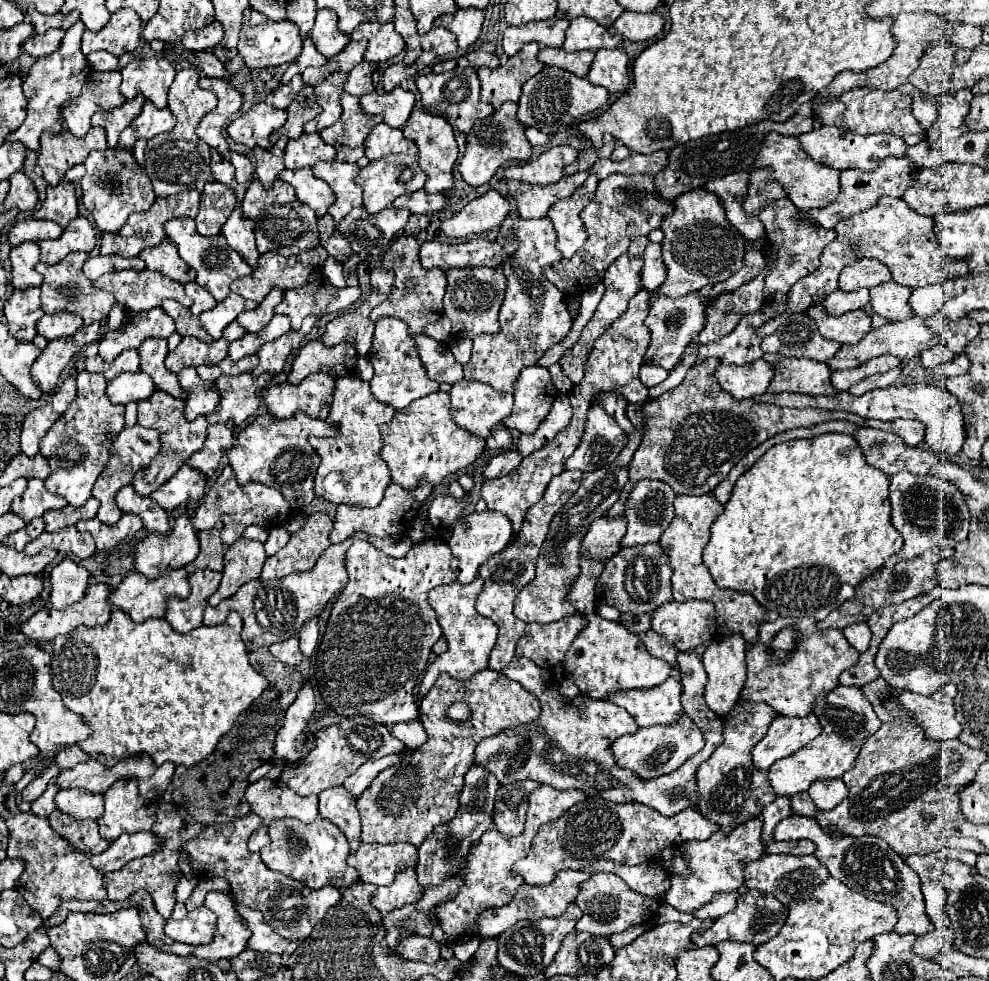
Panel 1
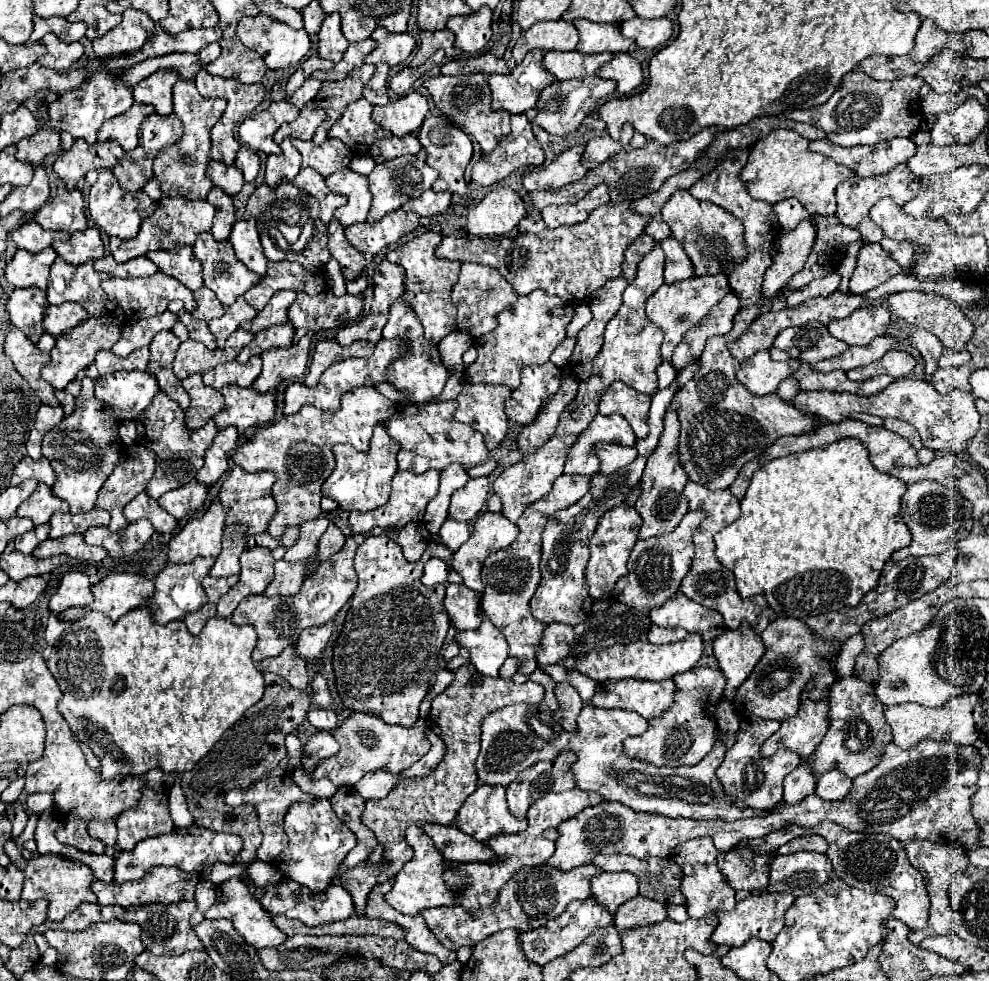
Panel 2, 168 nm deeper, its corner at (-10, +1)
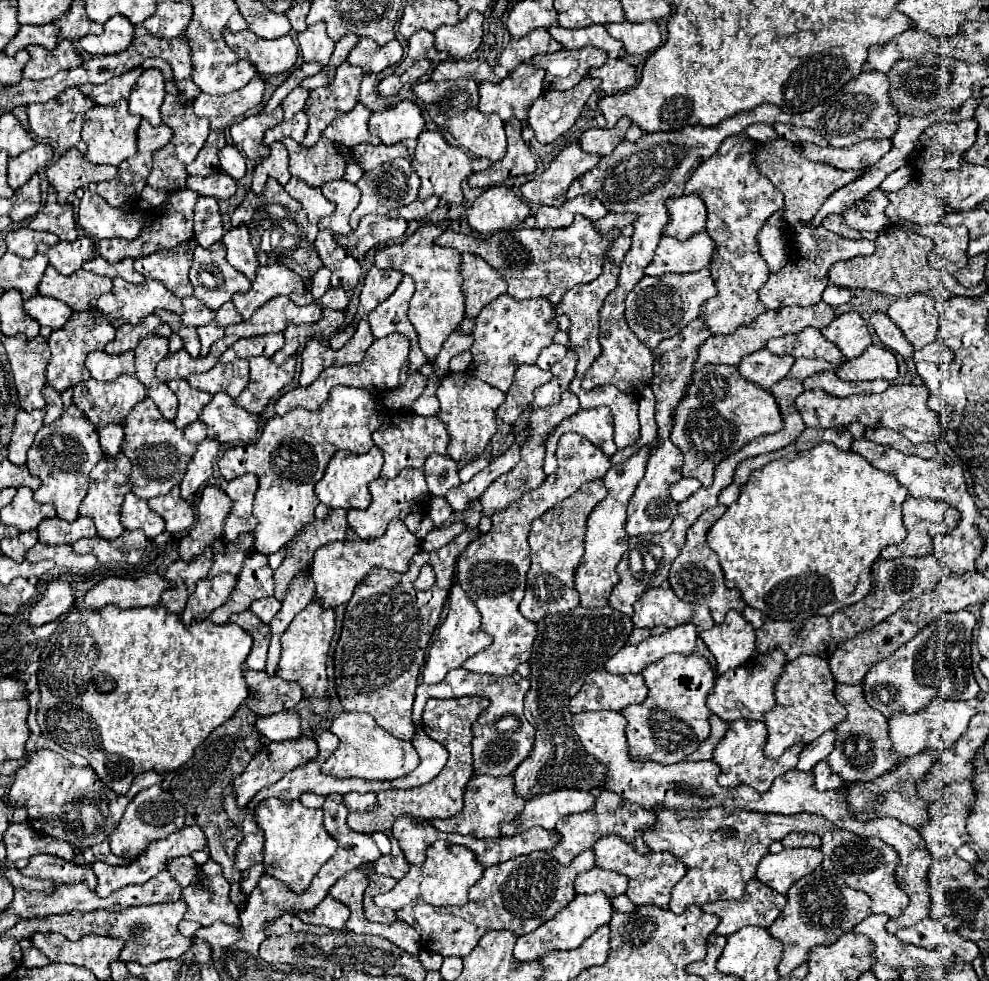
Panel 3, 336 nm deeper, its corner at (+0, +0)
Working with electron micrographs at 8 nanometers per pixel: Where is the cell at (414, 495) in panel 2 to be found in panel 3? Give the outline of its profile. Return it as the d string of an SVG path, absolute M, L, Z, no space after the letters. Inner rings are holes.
M403 469L395 479L375 479L371 481L369 485L369 491L371 491L371 505L365 509L365 511L357 511L357 509L351 509L347 511L347 517L349 517L349 527L361 537L361 539L373 539L373 537L381 537L387 529L387 523L391 519L405 519L409 513L421 513L421 511L427 511L429 507L429 489L427 489L427 483L425 483L425 475L421 469Z

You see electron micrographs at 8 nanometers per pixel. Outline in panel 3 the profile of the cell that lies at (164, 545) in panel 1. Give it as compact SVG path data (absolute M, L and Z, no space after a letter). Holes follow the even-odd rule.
M209 485L203 489L199 509L201 515L197 517L195 527L179 541L177 547L183 561L191 561L223 535L223 519L231 509L231 499L219 487Z

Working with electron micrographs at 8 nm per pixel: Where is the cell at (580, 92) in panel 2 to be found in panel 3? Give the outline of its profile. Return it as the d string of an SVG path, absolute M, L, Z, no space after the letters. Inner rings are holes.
M583 77L579 85L567 91L545 91L529 109L529 127L535 131L535 137L539 143L553 143L559 135L563 135L579 117L583 105L587 103L589 95L599 89L599 81L591 77Z

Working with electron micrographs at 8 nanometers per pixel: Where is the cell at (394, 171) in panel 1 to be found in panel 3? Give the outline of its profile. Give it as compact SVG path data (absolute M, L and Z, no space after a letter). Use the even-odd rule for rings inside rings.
M393 159L385 165L379 165L377 169L371 169L369 173L363 173L363 177L357 181L357 187L361 191L361 201L351 215L351 227L355 229L359 225L359 221L369 213L387 215L391 209L399 209L403 205L409 205L411 201L417 199L419 185L421 185L421 179L417 177L409 159Z

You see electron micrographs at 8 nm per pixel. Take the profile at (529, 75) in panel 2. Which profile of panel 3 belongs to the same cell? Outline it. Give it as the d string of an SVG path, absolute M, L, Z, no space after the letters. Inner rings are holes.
M521 63L513 73L509 73L501 83L479 83L479 111L481 113L497 113L503 121L517 117L519 121L527 119L527 111L531 109L533 101L543 93L543 69L533 67L531 63Z

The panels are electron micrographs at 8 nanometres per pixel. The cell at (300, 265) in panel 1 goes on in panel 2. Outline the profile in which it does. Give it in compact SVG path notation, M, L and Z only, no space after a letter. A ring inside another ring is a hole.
M269 262L267 274L259 280L257 286L245 292L245 300L253 308L263 310L269 298L279 290L295 290L305 292L309 296L317 296L325 290L323 276L325 276L323 268L307 270L295 262Z

